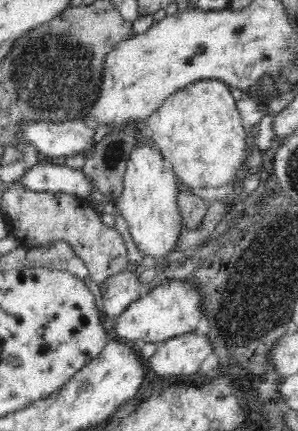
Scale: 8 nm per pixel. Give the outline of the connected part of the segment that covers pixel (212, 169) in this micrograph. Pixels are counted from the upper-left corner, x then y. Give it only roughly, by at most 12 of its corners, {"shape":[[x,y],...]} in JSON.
{"shape":[[226,82],[175,91],[145,120],[184,189],[225,186],[248,135]]}

